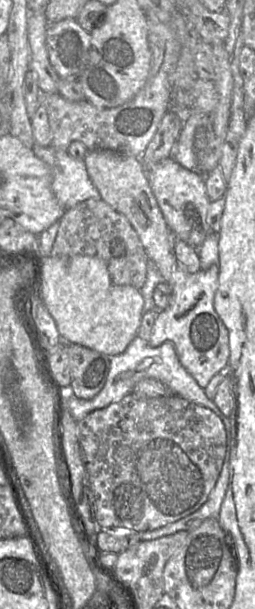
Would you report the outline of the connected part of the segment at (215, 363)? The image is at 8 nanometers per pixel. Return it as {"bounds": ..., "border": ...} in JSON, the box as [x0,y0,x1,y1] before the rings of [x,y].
{"bounds":[84,150,230,389],"border":[[[88,150],[84,162],[101,199],[128,219],[149,260],[159,269],[164,283],[172,288],[168,307],[157,314],[149,345],[158,347],[165,341],[172,342],[181,365],[204,389],[215,374],[228,366],[230,356],[228,331],[213,306],[218,287],[218,265],[189,273],[179,264],[174,253],[172,232],[150,188],[146,167],[140,158],[108,150]]]}

